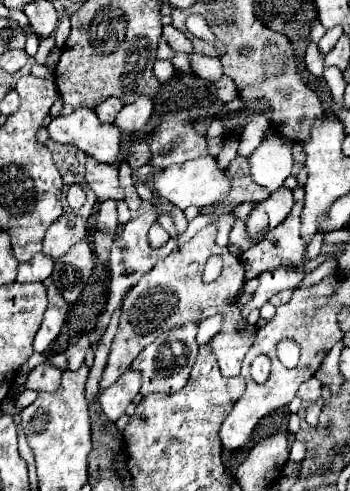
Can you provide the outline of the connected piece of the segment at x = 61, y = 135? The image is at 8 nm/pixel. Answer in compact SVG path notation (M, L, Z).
M78 108L68 116L58 116L48 124L50 138L58 144L74 144L98 162L122 164L120 130L102 124L92 108Z

